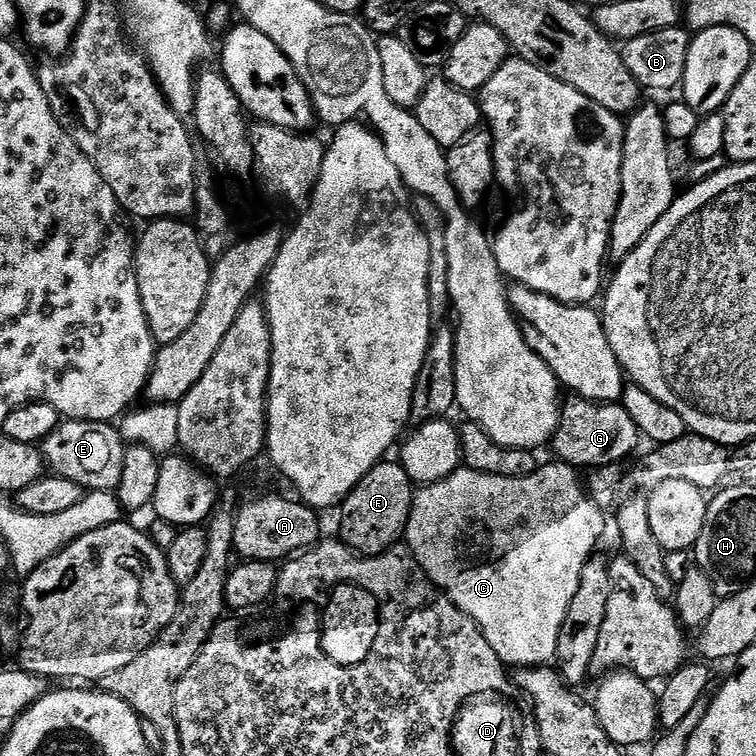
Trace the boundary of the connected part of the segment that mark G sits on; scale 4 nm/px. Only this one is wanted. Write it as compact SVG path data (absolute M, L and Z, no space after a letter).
M572 394L563 401L560 427L550 441L550 448L556 451L557 461L571 464L577 470L591 470L624 462L639 444L642 444L640 431L634 418L626 414L623 403L597 404L595 400Z

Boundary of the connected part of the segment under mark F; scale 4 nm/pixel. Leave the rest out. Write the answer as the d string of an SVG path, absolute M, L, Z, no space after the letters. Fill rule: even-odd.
M381 462L358 482L358 486L339 505L340 532L345 544L361 556L383 556L388 548L405 535L412 513L414 485L399 462Z

